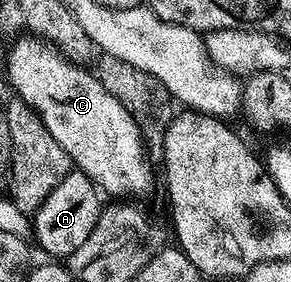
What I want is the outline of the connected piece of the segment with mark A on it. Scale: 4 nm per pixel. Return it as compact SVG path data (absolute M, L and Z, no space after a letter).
M72 170L61 179L40 208L33 213L34 243L39 243L51 258L58 257L55 256L58 252L69 254L77 250L77 246L81 246L81 242L85 242L85 238L89 238L89 234L93 234L97 226L97 218L101 211L99 196L101 197L100 189L96 188L95 183L84 172Z

